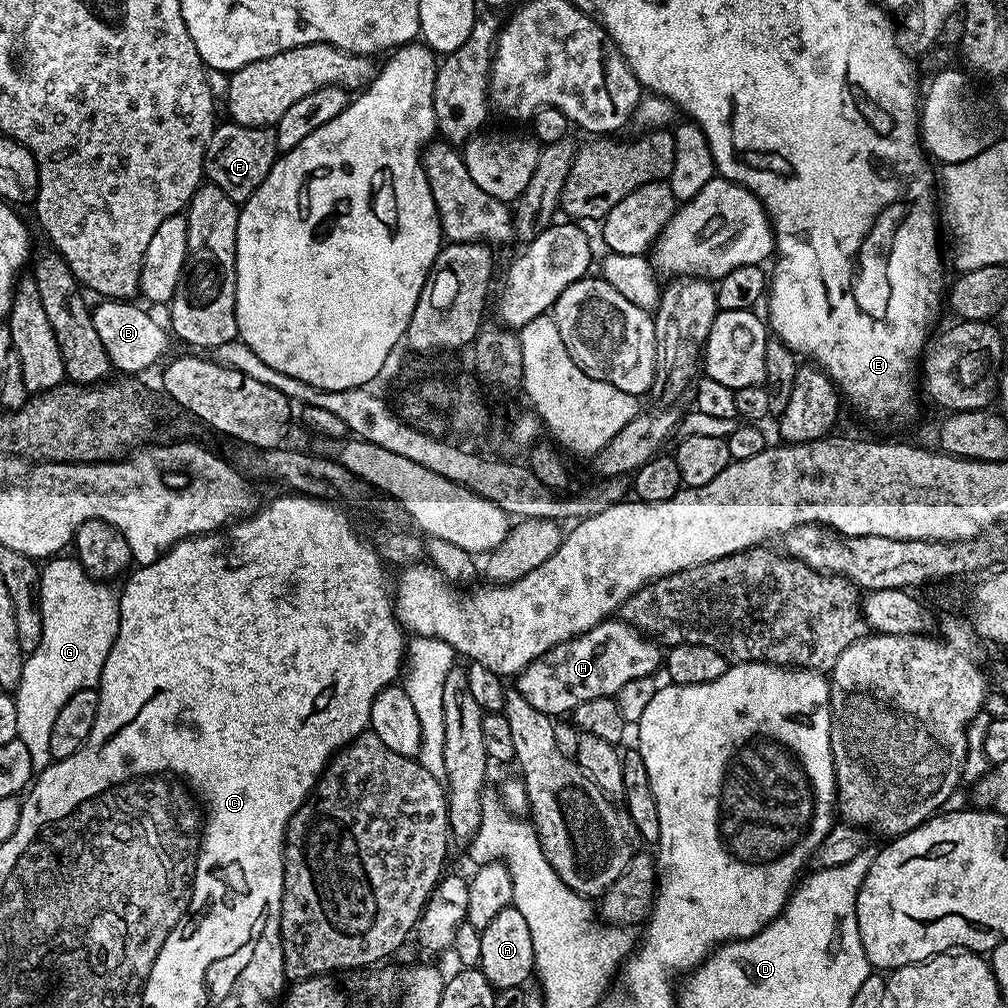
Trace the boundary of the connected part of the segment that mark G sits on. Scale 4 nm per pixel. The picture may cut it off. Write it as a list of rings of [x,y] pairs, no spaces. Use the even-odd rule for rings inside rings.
[[[68,554],[49,559],[40,569],[40,613],[42,614],[42,642],[38,650],[27,653],[20,685],[14,689],[18,706],[18,738],[30,750],[33,769],[43,770],[53,763],[50,754],[50,730],[58,718],[58,710],[78,690],[96,688],[102,668],[116,641],[120,625],[120,597],[117,589],[89,576],[79,560]]]

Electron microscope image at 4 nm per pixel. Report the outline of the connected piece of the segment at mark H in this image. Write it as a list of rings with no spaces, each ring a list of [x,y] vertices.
[[[609,618],[581,636],[575,636],[573,640],[554,646],[546,654],[527,664],[520,675],[515,677],[514,687],[520,691],[522,698],[526,698],[526,702],[530,702],[530,706],[534,706],[534,710],[542,710],[548,716],[559,718],[563,712],[564,715],[571,714],[578,706],[582,706],[582,702],[590,702],[590,698],[615,697],[616,692],[622,690],[622,686],[626,686],[626,682],[653,675],[659,664],[661,667],[661,645],[632,625],[625,624],[623,619]]]

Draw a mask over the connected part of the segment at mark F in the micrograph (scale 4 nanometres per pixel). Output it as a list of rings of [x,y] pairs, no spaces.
[[[231,122],[217,123],[212,132],[210,142],[204,155],[204,175],[207,183],[218,186],[226,198],[230,198],[238,206],[246,203],[262,186],[266,174],[274,166],[278,155],[276,134],[272,128],[255,128]]]

